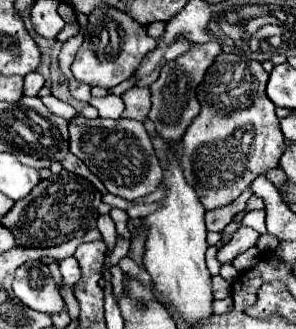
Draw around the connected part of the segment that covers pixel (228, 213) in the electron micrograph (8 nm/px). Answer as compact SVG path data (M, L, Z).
M245 190L239 198L235 198L231 204L221 206L219 210L209 210L205 214L205 224L209 232L223 232L223 228L239 214L245 210L245 202L251 198L251 190Z

